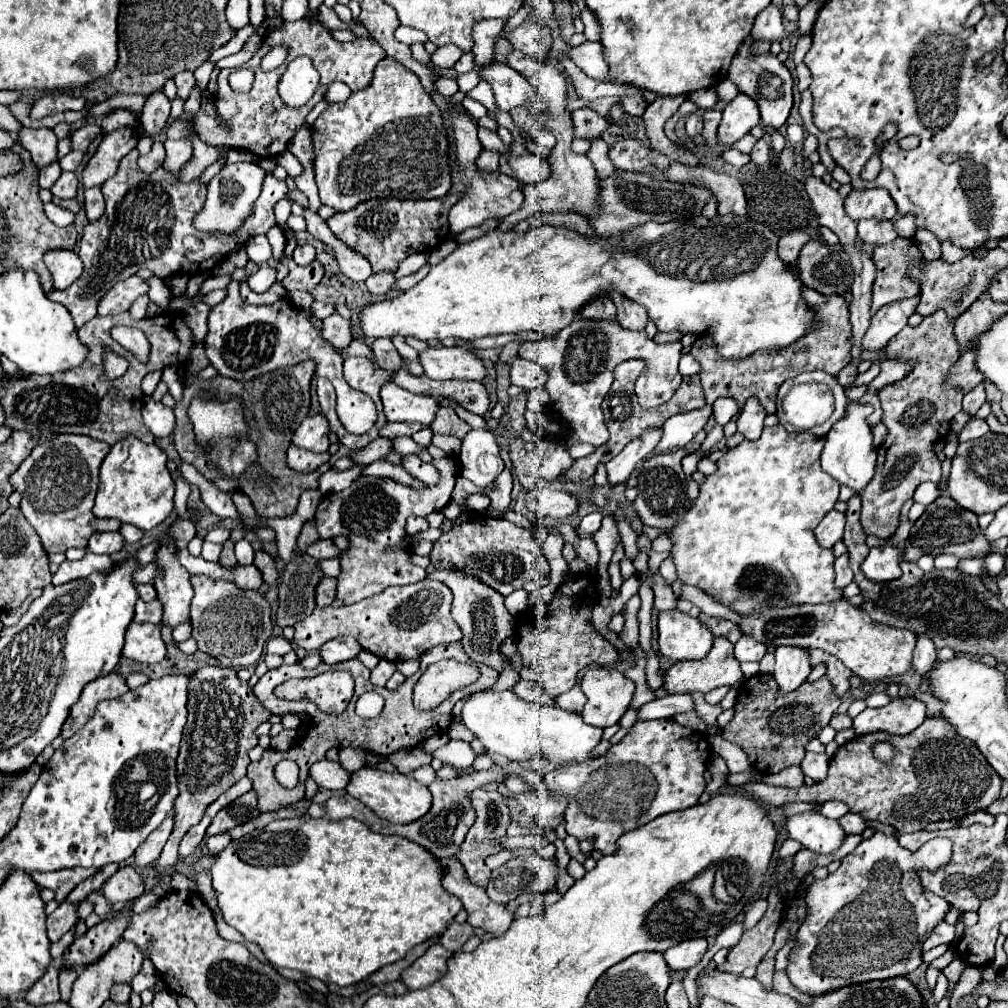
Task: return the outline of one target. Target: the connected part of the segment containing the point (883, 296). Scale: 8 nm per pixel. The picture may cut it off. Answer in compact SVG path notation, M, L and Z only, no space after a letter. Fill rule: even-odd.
M897 237L889 245L875 247L873 261L877 267L877 279L873 285L871 313L891 301L915 297L919 293L919 281L909 277L909 267L921 265L925 259L913 239Z

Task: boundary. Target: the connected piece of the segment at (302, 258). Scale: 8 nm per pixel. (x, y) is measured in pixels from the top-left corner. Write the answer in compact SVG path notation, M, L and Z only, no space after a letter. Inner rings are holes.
M297 245L293 251L293 261L297 265L309 265L315 259L315 251L313 245Z

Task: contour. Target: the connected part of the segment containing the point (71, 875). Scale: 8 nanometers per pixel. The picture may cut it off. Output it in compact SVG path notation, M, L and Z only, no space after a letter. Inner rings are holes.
M73 867L73 869L61 869L61 871L53 871L53 873L31 873L33 881L41 887L47 887L51 891L55 891L55 899L59 903L65 901L65 897L73 891L73 887L81 881L85 881L87 877L91 877L93 873L97 873L97 869L85 869L85 867Z

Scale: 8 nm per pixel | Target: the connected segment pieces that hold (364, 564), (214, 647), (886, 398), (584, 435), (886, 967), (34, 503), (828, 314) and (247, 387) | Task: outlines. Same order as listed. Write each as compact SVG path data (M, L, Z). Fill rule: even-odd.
M453 458L434 459L432 464L440 472L440 480L425 490L403 487L393 479L361 475L353 485L339 493L329 493L317 507L315 521L321 539L333 539L343 535L349 539L349 551L341 559L343 573L337 585L337 597L345 603L357 603L365 597L373 597L391 585L409 585L425 579L425 569L409 561L409 551L385 551L389 545L401 545L405 539L405 521L409 515L429 515L441 511L449 501L455 487L457 463Z
M205 575L191 577L195 597L191 603L191 637L197 641L199 651L215 657L221 667L243 669L257 665L263 647L271 637L271 605L259 591L241 591L231 581L209 579Z
M943 309L931 313L923 319L919 327L905 327L897 333L884 349L887 356L881 360L913 359L915 367L907 373L905 379L887 385L881 389L879 399L883 407L883 423L889 433L883 447L879 449L877 471L873 481L861 493L863 509L861 509L861 525L867 535L877 535L887 539L899 525L899 513L907 499L913 497L915 489L923 481L939 483L941 479L941 463L933 451L933 445L947 437L949 421L955 413L961 411L963 393L945 387L951 365L959 359L959 345L953 337L953 319L947 317Z
M577 317L569 327L559 331L555 337L541 339L541 341L529 345L529 353L525 349L525 355L531 361L541 361L541 363L545 361L545 369L549 373L547 391L551 395L553 409L557 409L559 417L563 419L559 423L563 423L563 427L569 431L569 435L577 443L591 443L595 447L607 443L607 439L609 439L609 431L607 431L607 425L603 421L601 403L603 403L603 397L607 395L607 391L609 391L609 387L613 383L613 369L621 361L643 359L647 363L647 375L651 377L651 381L647 381L647 401L653 401L653 407L667 403L675 395L677 387L683 381L683 375L677 369L677 363L679 363L679 357L681 357L681 343L679 341L677 343L667 343L667 345L657 345L655 341L647 339L647 335L643 331L641 333L627 331L621 325L617 325L617 321L591 321L591 319L587 321L583 317Z
M875 833L863 839L853 853L849 853L835 873L825 879L815 879L805 895L807 919L801 923L795 939L795 947L789 953L787 977L791 983L807 995L821 995L851 983L865 983L873 979L891 979L907 975L921 965L923 943L931 929L943 921L949 903L925 889L917 881L919 859L897 843L897 837Z
M57 435L55 439L37 445L33 453L11 475L13 487L23 495L19 507L27 521L35 527L47 553L65 553L71 547L87 547L89 537L97 531L119 531L121 523L117 519L97 519L91 511L99 487L99 467L109 449L111 447L105 441L97 441L87 435Z
M809 287L803 289L803 297L807 299L807 303L811 307L815 307L817 319L821 319L819 321L821 327L807 333L805 337L801 337L799 341L795 341L793 345L789 345L785 349L761 351L761 353L751 355L745 361L725 361L717 353L711 337L695 339L695 343L691 347L691 355L701 365L699 375L701 375L701 385L703 385L707 405L711 405L719 397L731 397L739 403L739 411L741 411L749 397L757 397L761 401L761 405L765 407L765 411L771 415L771 413L775 413L775 399L777 399L777 391L783 381L793 379L803 371L815 371L815 369L823 369L835 377L851 361L851 323L849 323L847 301L841 295L825 297Z
M201 347L193 349L189 369L185 369L181 419L177 419L177 427L173 431L173 439L175 439L175 447L179 451L179 457L185 463L193 465L207 481L225 489L225 493L231 493L233 489L243 491L247 497L251 497L251 503L259 517L287 517L287 515L291 515L299 503L301 493L305 489L317 489L320 475L329 470L329 463L324 463L313 473L293 473L285 463L285 451L291 445L293 431L309 413L309 403L311 403L309 387L311 387L311 377L315 373L315 363L303 361L295 367L277 369L271 375L257 377L257 381L253 379L253 381L243 383L243 381L235 381L235 379L225 379L219 375L209 381L197 379L199 359L201 359ZM203 393L207 393L207 397L213 397L219 401L229 401L231 397L241 397L241 403L245 409L245 421L249 425L247 437L249 437L249 441L253 441L257 445L257 453L259 453L257 463L249 465L249 469L241 477L223 479L221 469L213 461L207 459L207 455L203 453L203 447L197 445L197 441L195 441L195 433L193 433L193 425L189 421L187 409L189 409L189 403L195 397L203 397ZM249 415L251 415L251 419L249 419Z

